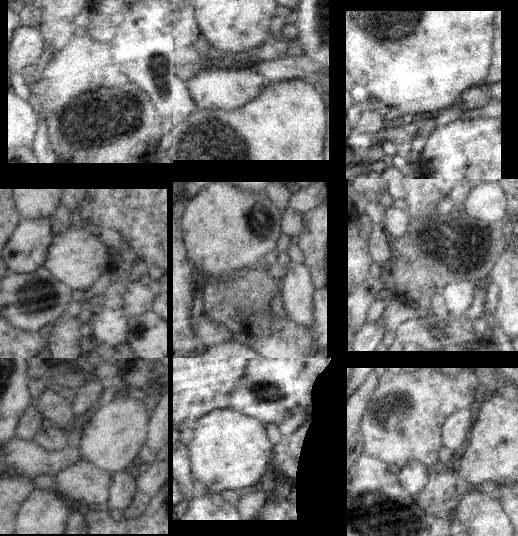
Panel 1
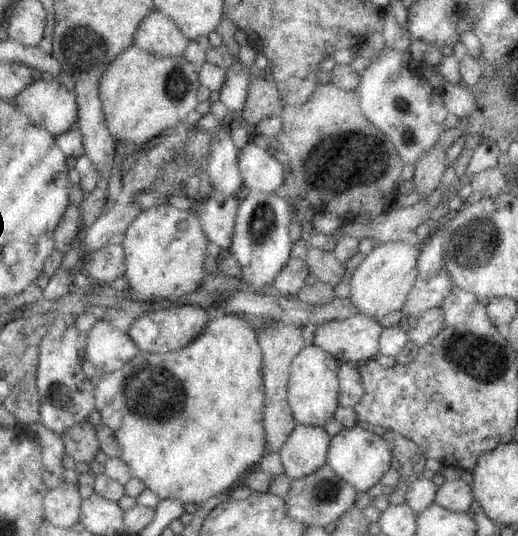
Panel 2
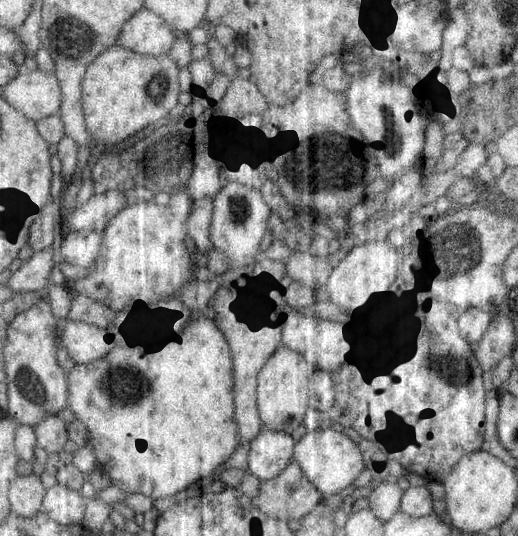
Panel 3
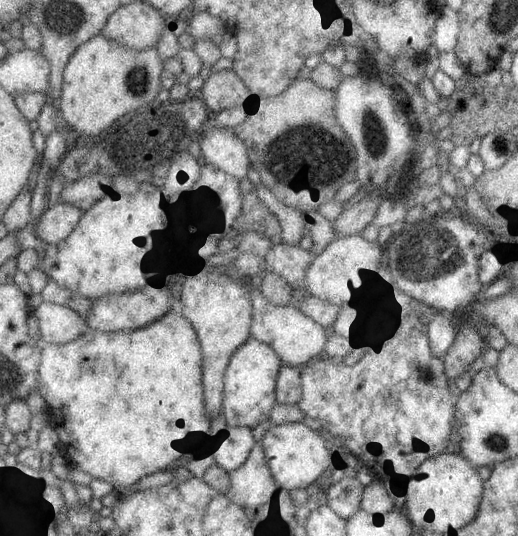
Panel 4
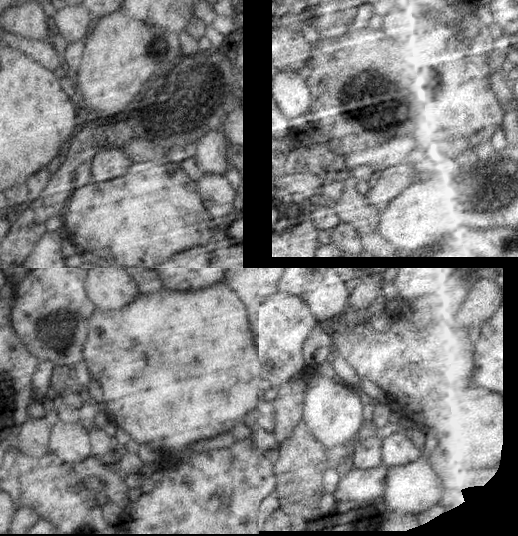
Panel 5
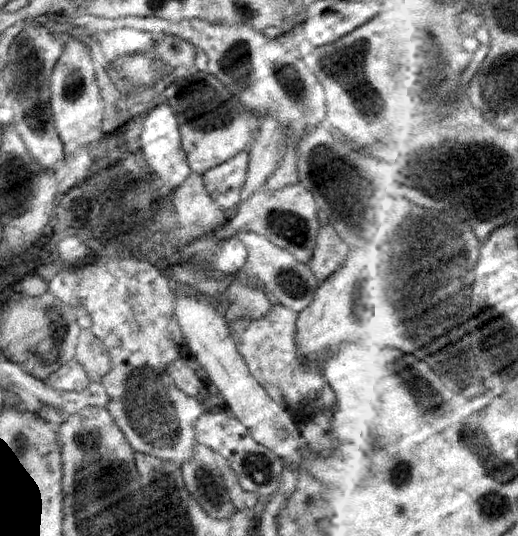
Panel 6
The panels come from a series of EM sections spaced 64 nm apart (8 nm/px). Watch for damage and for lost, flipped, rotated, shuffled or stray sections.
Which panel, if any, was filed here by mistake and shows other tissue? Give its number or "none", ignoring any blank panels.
6

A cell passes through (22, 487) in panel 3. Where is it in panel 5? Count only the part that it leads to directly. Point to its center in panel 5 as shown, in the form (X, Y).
(34, 440)

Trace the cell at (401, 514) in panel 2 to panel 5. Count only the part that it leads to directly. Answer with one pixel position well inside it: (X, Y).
(360, 485)

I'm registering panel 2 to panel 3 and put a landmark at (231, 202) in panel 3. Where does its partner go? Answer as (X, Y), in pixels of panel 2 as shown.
(255, 205)

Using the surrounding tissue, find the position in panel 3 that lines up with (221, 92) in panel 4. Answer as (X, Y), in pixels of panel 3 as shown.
(239, 103)

